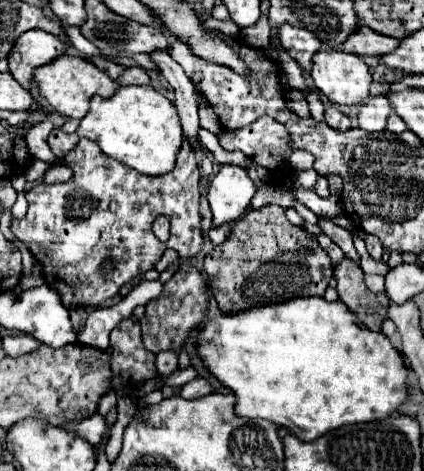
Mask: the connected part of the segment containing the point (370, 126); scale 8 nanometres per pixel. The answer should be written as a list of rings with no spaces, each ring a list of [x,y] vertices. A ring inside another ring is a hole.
[[[386,96],[368,98],[358,110],[358,126],[366,132],[380,132],[386,126],[390,110],[392,108]]]

